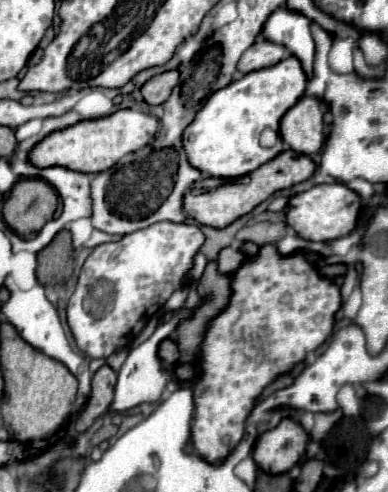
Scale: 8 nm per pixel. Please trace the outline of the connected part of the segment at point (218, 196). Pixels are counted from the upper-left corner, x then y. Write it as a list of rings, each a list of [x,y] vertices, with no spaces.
[[[282,151],[270,163],[254,169],[252,173],[238,179],[220,179],[220,177],[204,177],[194,183],[184,195],[184,211],[188,217],[196,219],[202,225],[210,227],[226,227],[234,219],[250,213],[256,205],[266,201],[276,191],[288,189],[296,183],[310,179],[316,171],[316,163],[308,155],[298,155],[296,151]]]

